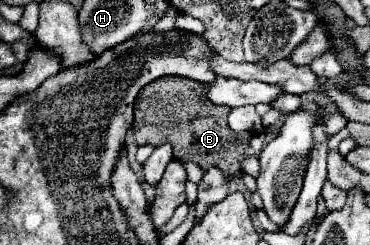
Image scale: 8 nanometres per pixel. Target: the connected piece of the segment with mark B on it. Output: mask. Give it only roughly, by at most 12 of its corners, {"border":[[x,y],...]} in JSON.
{"border":[[179,76],[137,94],[137,144],[169,142],[177,160],[233,178],[251,132],[207,84]]}

